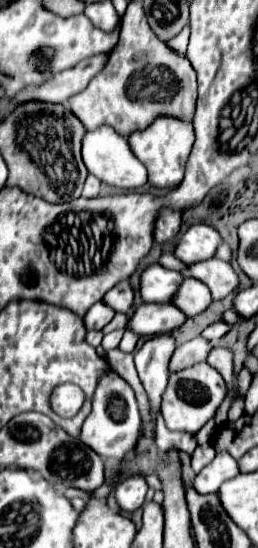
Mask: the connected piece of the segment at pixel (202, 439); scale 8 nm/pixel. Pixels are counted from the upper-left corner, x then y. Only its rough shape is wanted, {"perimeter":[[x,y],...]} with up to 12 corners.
{"perimeter":[[213,417],[195,434],[198,445],[209,443],[216,432]]}

